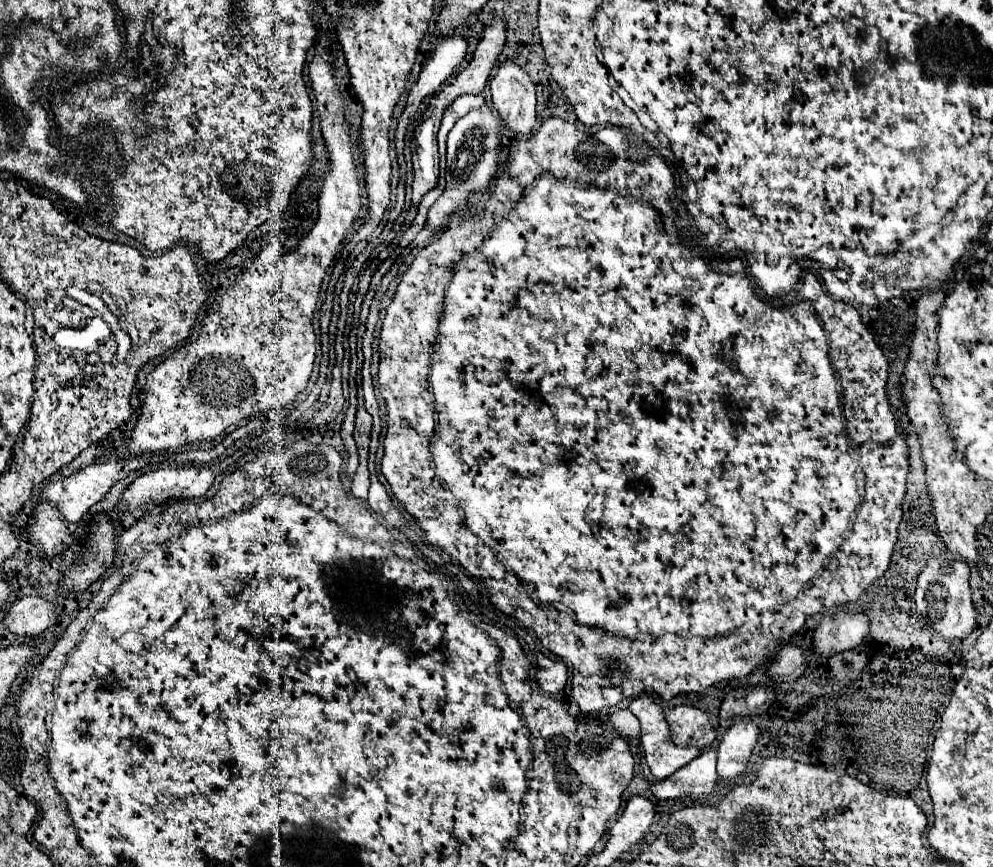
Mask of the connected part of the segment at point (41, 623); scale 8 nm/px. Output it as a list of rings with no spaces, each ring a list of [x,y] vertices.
[[[23,597],[11,603],[5,611],[3,625],[15,637],[35,637],[57,621],[57,603],[49,603],[41,597]]]

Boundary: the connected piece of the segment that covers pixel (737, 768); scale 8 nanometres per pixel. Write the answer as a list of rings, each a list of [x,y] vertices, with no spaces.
[[[737,719],[723,735],[717,747],[717,775],[735,777],[743,773],[759,737],[759,729],[753,723]]]

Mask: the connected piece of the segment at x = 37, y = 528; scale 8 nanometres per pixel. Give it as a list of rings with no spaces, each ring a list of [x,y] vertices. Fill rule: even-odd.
[[[39,503],[37,509],[35,509],[35,515],[33,519],[29,521],[27,525],[27,537],[29,537],[29,543],[33,543],[39,551],[39,557],[55,557],[57,553],[65,551],[67,545],[73,543],[73,537],[71,537],[71,529],[69,529],[69,523],[65,523],[59,515],[57,515],[57,509],[49,503]]]

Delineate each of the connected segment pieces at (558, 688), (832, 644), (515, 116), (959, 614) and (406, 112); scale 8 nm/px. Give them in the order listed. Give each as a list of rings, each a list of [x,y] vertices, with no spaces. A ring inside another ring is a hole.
[[[539,655],[537,657],[537,665],[539,665],[539,671],[535,675],[535,681],[543,689],[543,693],[549,693],[549,695],[561,693],[563,691],[563,683],[567,681],[565,663],[549,659],[545,655]]]
[[[841,611],[833,619],[823,619],[813,631],[813,653],[819,657],[831,657],[839,651],[855,649],[863,643],[869,631],[869,619],[863,613]]]
[[[505,61],[489,87],[493,107],[505,127],[515,133],[529,135],[535,127],[535,85],[529,75],[513,61]]]
[[[939,557],[931,559],[917,579],[917,591],[915,591],[915,603],[919,613],[929,621],[929,625],[943,635],[945,639],[965,639],[973,627],[975,627],[975,609],[971,603],[971,589],[969,589],[969,565],[951,559],[951,557]],[[945,615],[945,619],[935,617]]]
[[[455,35],[455,37],[451,37],[451,39],[441,39],[441,43],[439,43],[439,47],[435,49],[435,53],[431,55],[429,63],[423,67],[423,71],[421,71],[421,75],[419,75],[417,83],[415,83],[415,85],[411,87],[411,91],[409,91],[409,97],[407,97],[407,107],[403,109],[401,117],[397,119],[397,129],[395,129],[395,149],[397,149],[397,157],[399,157],[399,187],[397,187],[397,203],[395,203],[393,215],[401,211],[401,207],[403,207],[403,197],[405,197],[405,187],[403,187],[403,177],[405,177],[405,161],[403,161],[403,137],[405,137],[407,123],[409,123],[409,119],[411,119],[411,117],[417,113],[417,109],[419,109],[421,101],[423,101],[427,95],[433,95],[433,89],[437,89],[437,87],[439,87],[443,81],[447,81],[447,79],[453,75],[453,71],[455,71],[455,69],[461,65],[461,61],[465,59],[465,53],[467,53],[467,41],[465,41],[461,35]]]

